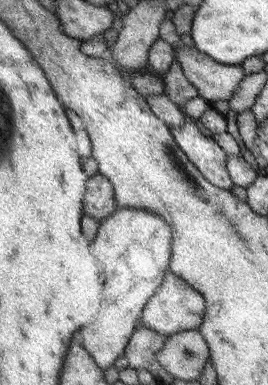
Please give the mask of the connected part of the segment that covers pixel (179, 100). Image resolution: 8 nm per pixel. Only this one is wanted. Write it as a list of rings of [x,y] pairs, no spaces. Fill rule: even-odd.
[[[176,55],[173,64],[169,66],[169,70],[161,74],[161,79],[164,82],[164,94],[177,103],[181,112],[183,112],[183,105],[187,101],[198,96],[197,87],[184,74],[181,64],[177,62]]]

